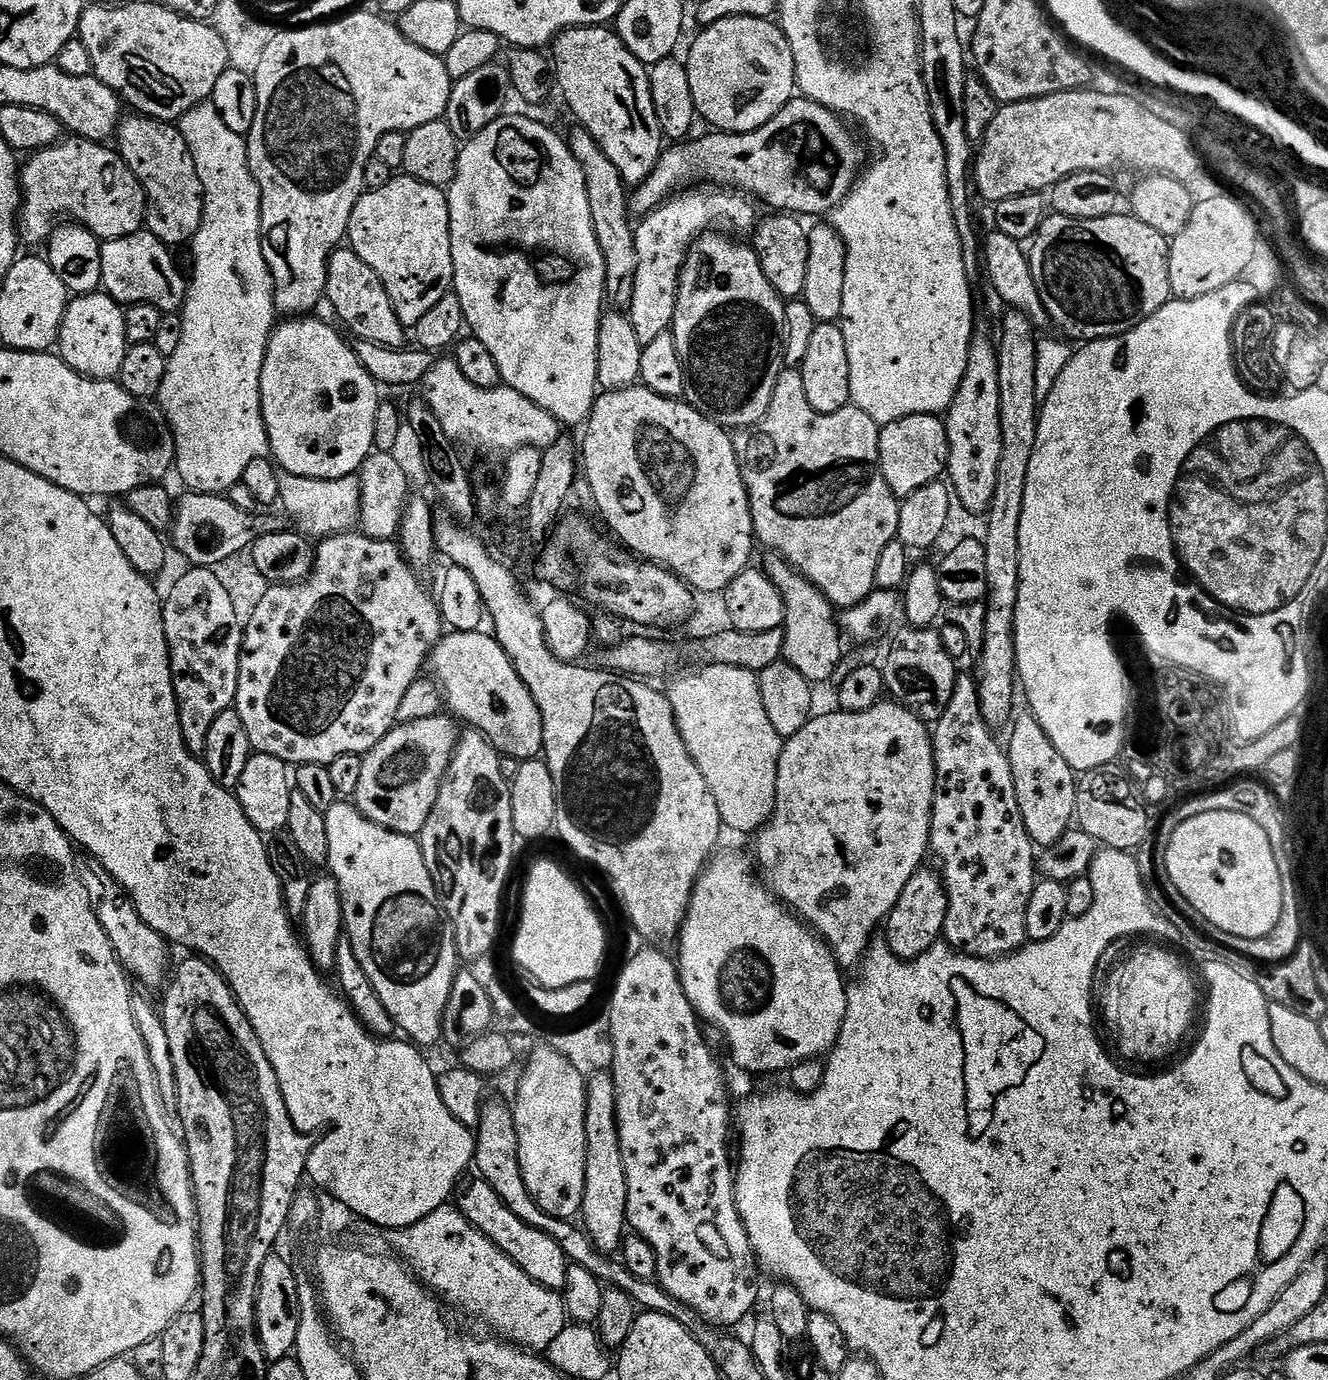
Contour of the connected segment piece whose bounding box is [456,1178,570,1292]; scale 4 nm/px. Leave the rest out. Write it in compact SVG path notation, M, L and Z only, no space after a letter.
M479 1178L473 1180L467 1181L456 1196L456 1206L463 1216L476 1229L482 1230L491 1241L494 1241L519 1268L526 1271L528 1277L534 1278L540 1285L552 1291L563 1291L570 1261L565 1258L558 1242L555 1242L548 1234L534 1230L533 1227L522 1222L513 1211L506 1207L485 1180Z

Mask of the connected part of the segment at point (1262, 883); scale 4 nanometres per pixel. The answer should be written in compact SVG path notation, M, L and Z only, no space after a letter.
M1211 812L1198 814L1198 818L1186 818L1186 822L1174 830L1163 862L1170 882L1178 888L1178 893L1207 921L1212 922L1220 934L1237 936L1250 942L1273 935L1286 899L1286 882L1282 874L1278 874L1278 861L1274 859L1270 838L1266 838L1266 830L1262 830L1254 818L1233 812Z

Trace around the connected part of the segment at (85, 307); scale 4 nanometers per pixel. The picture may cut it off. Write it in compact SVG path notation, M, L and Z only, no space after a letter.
M97 290L69 299L58 341L58 355L64 359L66 366L89 380L111 380L119 377L129 347L124 308L107 292Z

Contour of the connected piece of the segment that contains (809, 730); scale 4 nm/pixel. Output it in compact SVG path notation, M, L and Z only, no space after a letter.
M881 702L875 704L870 710L862 710L861 712L842 712L839 710L833 710L828 712L825 716L820 714L813 715L806 726L802 726L802 730L798 730L798 734L787 737L784 740L784 749L780 755L780 761L778 762L778 782L776 783L776 812L769 818L768 823L760 829L756 840L756 856L758 861L758 872L762 877L765 884L772 889L777 898L779 898L795 915L799 916L821 940L827 944L828 949L836 955L836 961L840 964L841 969L849 970L848 968L855 969L857 965L864 959L865 952L868 951L870 945L873 943L874 937L877 935L878 929L887 920L888 916L894 910L894 902L898 902L898 897L902 895L902 890L906 886L906 882L910 882L910 878L914 878L916 872L921 871L922 865L920 864L924 860L924 855L927 857L930 852L930 841L932 839L932 803L934 802L934 790L936 789L936 767L934 766L934 750L932 749L932 732L929 725L920 717L914 715L912 711L905 708L903 704L899 702Z

